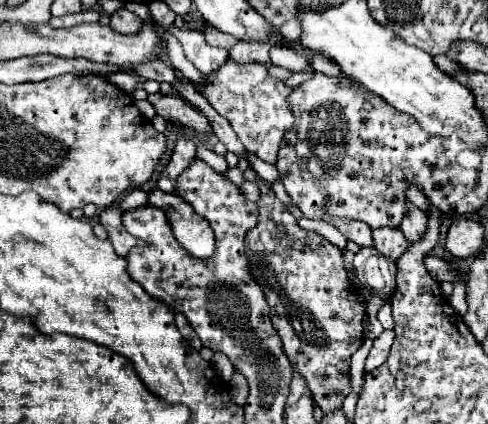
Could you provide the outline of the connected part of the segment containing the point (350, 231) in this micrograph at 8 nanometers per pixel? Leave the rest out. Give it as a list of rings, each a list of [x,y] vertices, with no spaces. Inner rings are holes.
[[[329,220],[335,228],[339,228],[341,234],[345,234],[349,240],[353,240],[359,246],[373,246],[371,238],[371,228],[365,226],[363,222],[353,222],[353,220]]]

